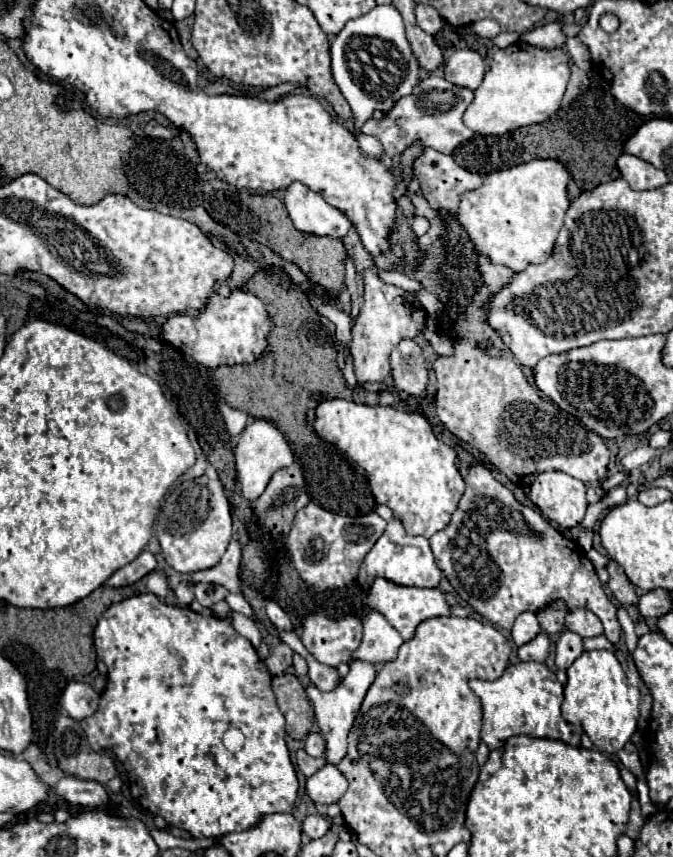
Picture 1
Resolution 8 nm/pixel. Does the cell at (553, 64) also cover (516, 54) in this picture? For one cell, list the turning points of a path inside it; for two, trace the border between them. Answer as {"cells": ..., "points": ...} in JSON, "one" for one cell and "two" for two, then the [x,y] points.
{"cells":"one","points":[[535,61]]}

